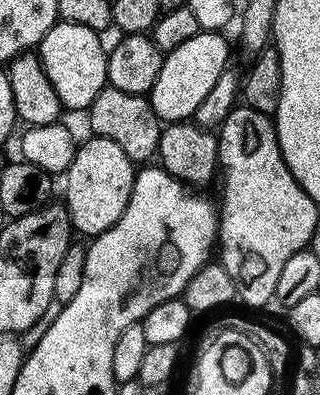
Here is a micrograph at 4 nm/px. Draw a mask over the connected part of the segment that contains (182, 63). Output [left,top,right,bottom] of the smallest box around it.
[149,31,231,122]

